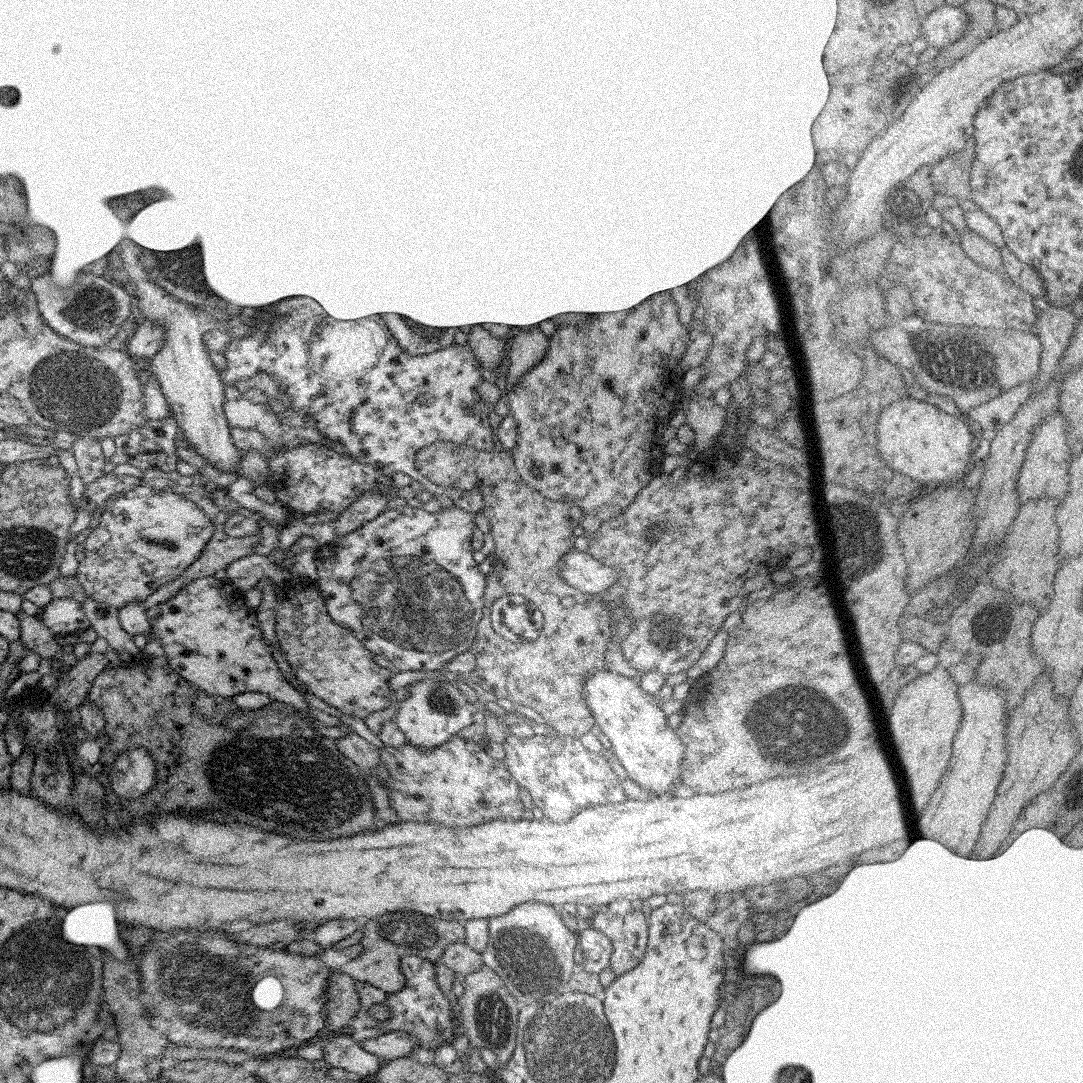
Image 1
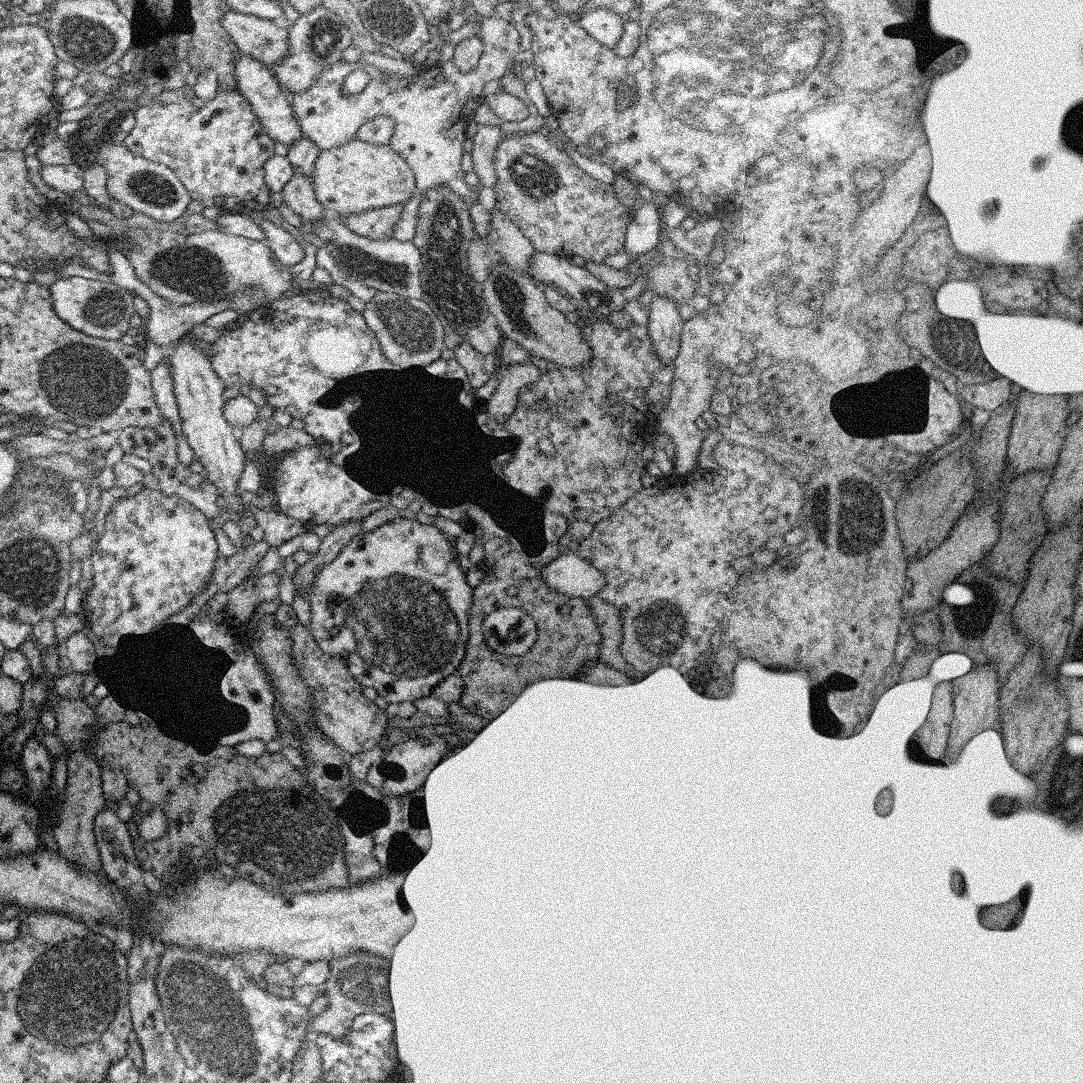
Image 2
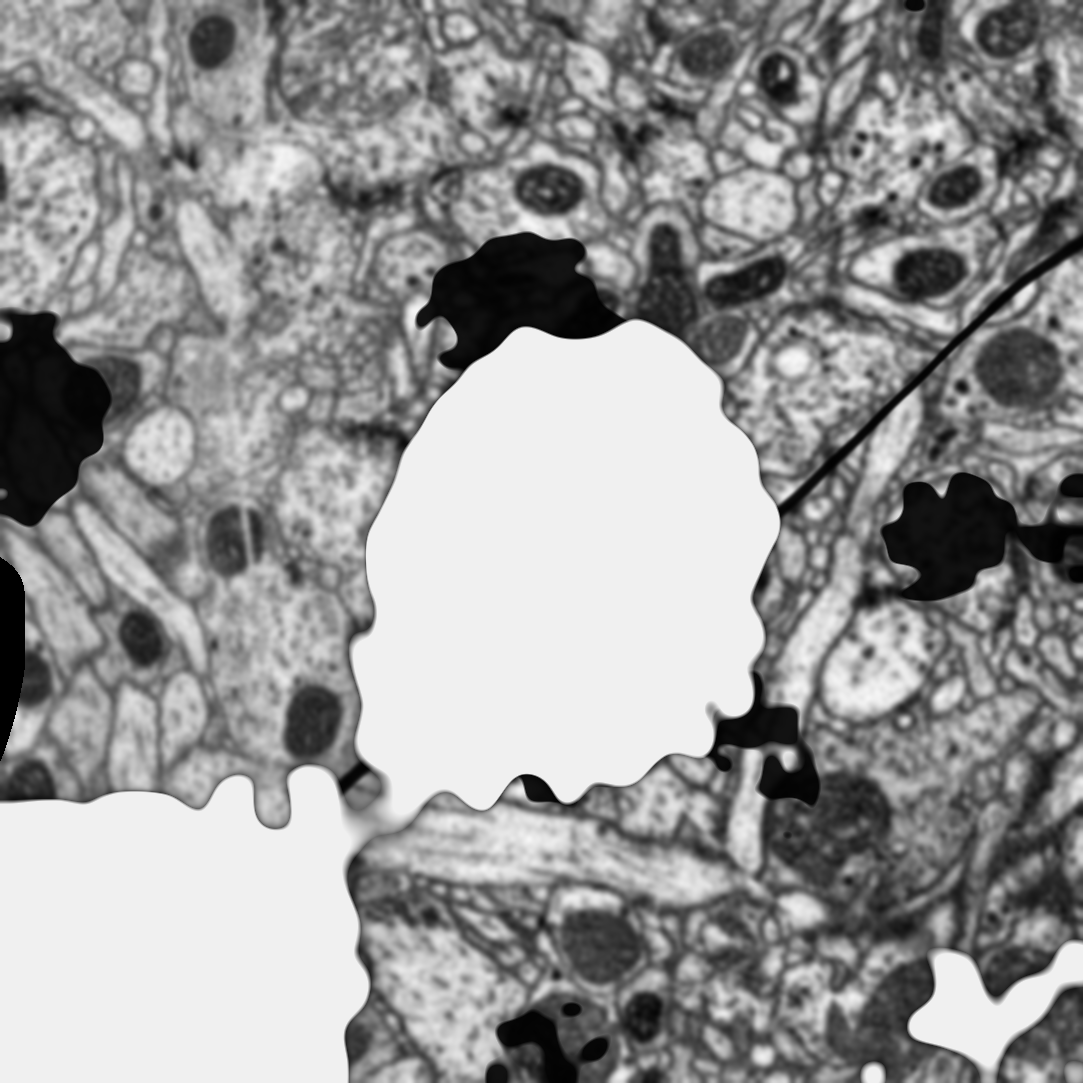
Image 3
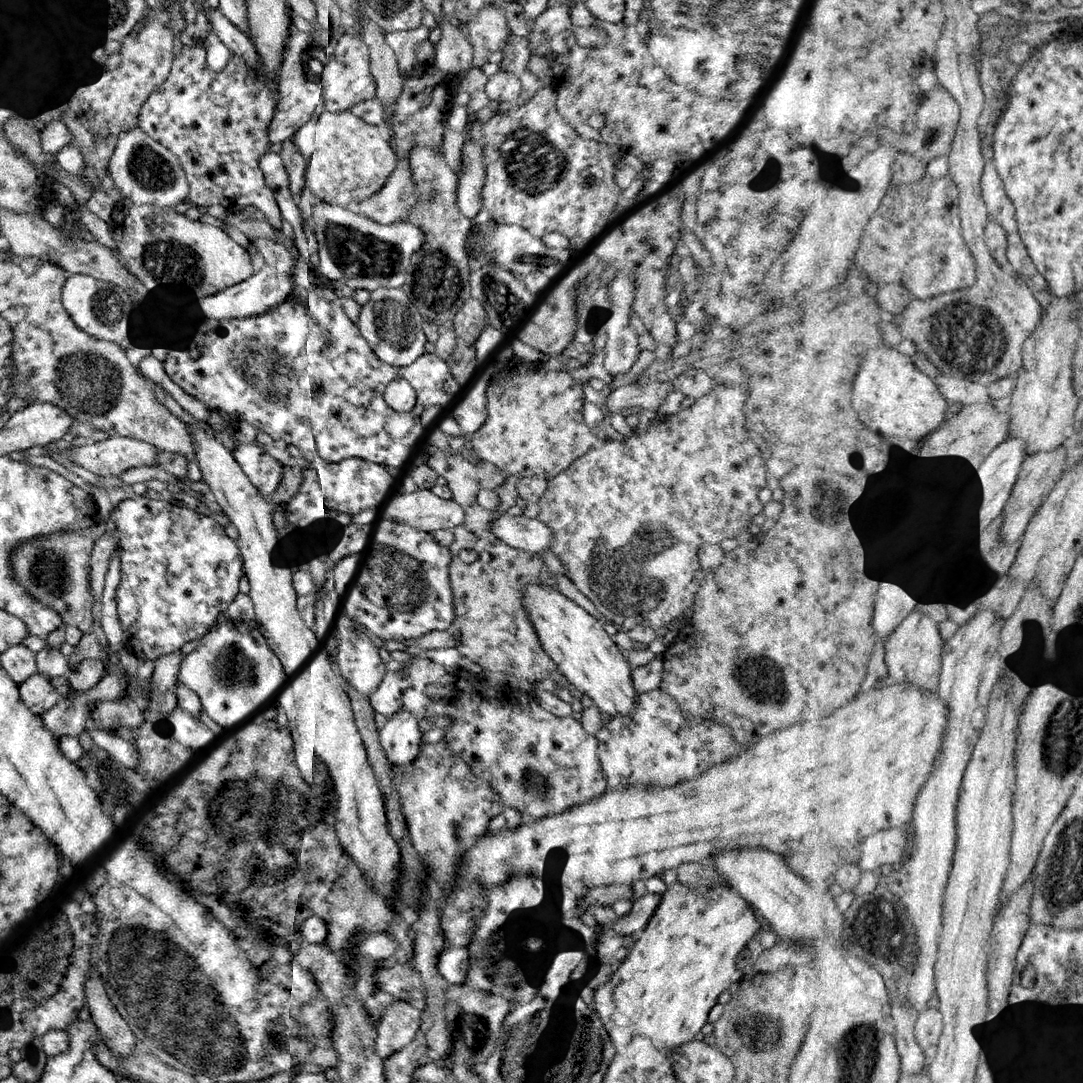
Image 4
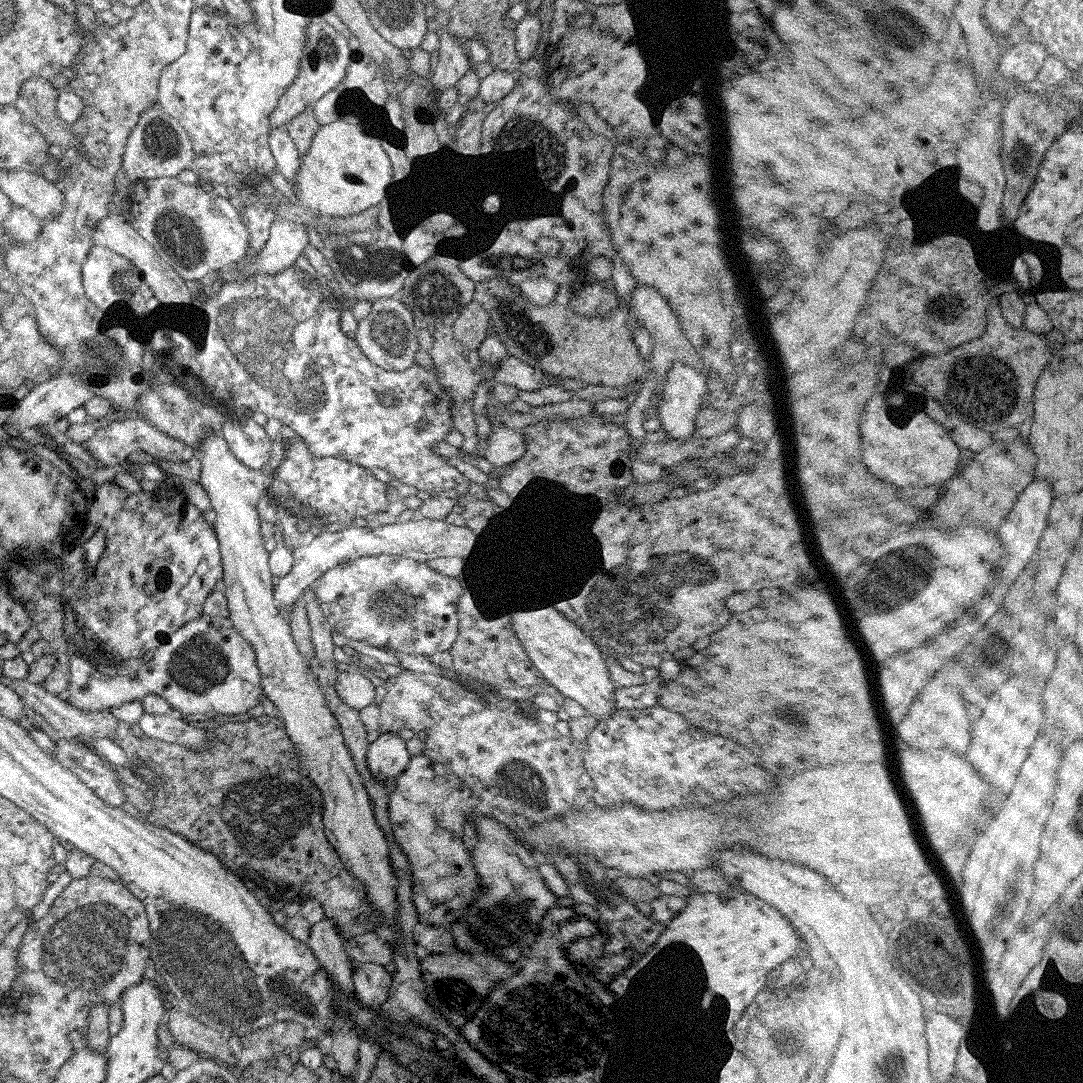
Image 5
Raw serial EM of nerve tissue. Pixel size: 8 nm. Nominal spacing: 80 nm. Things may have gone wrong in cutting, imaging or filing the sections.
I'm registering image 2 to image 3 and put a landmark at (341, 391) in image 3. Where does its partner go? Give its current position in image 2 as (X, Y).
(718, 434)

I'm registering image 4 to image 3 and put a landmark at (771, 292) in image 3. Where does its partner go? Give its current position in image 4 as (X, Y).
(341, 263)

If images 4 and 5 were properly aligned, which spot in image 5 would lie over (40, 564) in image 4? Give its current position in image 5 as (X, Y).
(18, 569)

